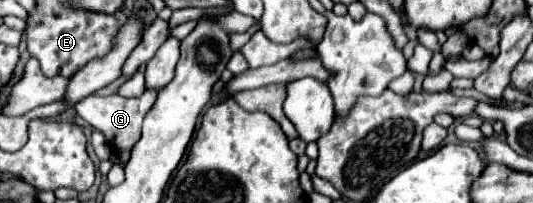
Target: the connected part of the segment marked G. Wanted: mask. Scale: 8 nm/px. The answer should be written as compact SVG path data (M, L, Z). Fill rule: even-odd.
M145 90L143 96L139 96L139 98L123 98L119 94L111 94L111 96L87 96L87 98L83 98L83 100L79 100L75 104L75 110L77 110L77 114L87 124L91 124L95 130L103 132L103 136L107 138L107 142L113 148L129 150L139 140L143 118L145 118L147 110L151 110L151 106L155 104L155 98L157 98L157 94L153 90Z

